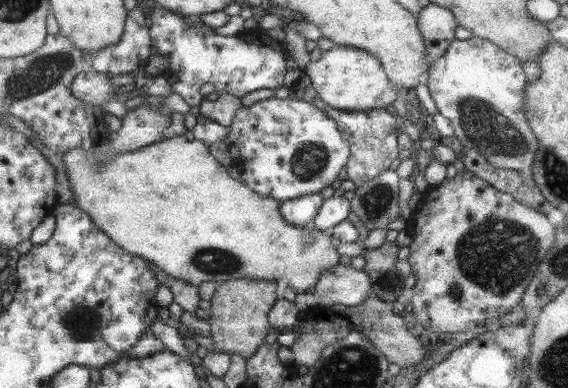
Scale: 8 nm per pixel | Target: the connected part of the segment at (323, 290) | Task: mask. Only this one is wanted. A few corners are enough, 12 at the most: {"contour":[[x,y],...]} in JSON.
{"contour":[[337,265],[319,275],[321,306],[349,309],[371,296],[362,270]]}

